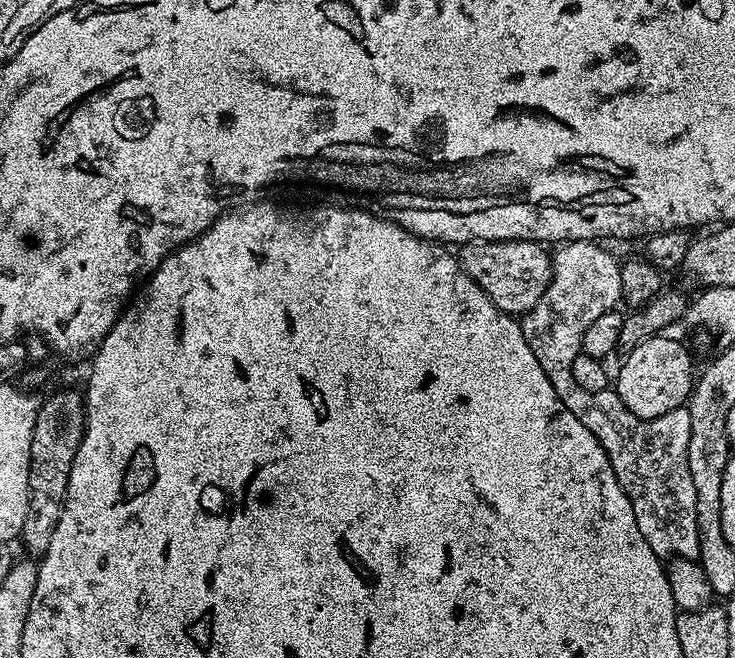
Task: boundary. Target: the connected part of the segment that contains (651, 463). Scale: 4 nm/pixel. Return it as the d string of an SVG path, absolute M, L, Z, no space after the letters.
M569 240L567 242L561 243L560 248L557 252L553 251L551 253L552 257L552 277L550 282L546 286L546 294L542 294L542 298L538 298L538 302L531 308L529 312L523 313L522 316L522 327L524 329L524 337L526 342L530 342L530 350L534 350L534 358L538 358L538 366L542 366L542 370L546 370L546 378L550 378L550 386L554 386L554 394L558 394L558 398L562 398L562 406L566 406L566 410L570 410L570 414L574 414L574 418L578 418L578 422L582 422L582 426L586 426L586 430L590 430L590 434L594 434L594 438L598 438L598 442L602 446L602 450L606 450L606 458L610 458L610 466L614 466L614 474L618 478L618 482L622 486L622 490L626 494L626 498L630 498L630 506L634 506L634 518L638 518L638 530L642 530L642 538L646 538L646 542L650 542L650 550L654 550L654 554L659 556L661 561L667 562L673 558L677 560L695 560L699 561L700 559L700 547L698 546L698 510L696 509L696 491L694 490L694 482L690 478L690 462L688 461L688 451L690 450L690 414L688 413L687 407L675 408L670 410L665 414L665 416L659 416L658 418L650 418L649 420L643 420L638 418L633 414L627 406L622 402L622 398L615 392L615 390L605 390L603 392L591 392L590 390L582 390L582 386L578 386L578 382L574 382L574 374L572 373L572 363L574 358L578 355L581 355L582 349L584 347L584 335L586 330L590 330L590 326L600 317L602 314L613 311L621 303L624 291L622 290L622 274L620 273L621 261L619 259L615 260L610 253L607 252L607 247L601 246L599 243L593 242L591 240Z

